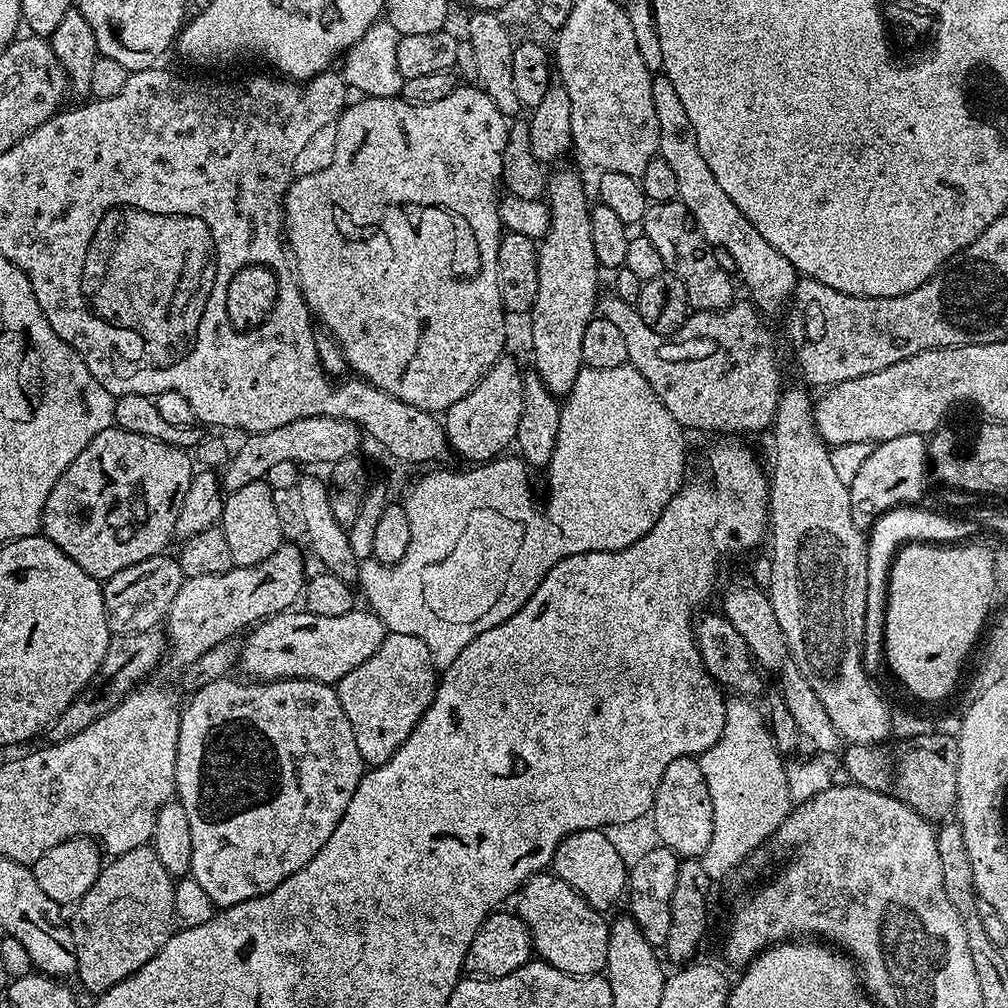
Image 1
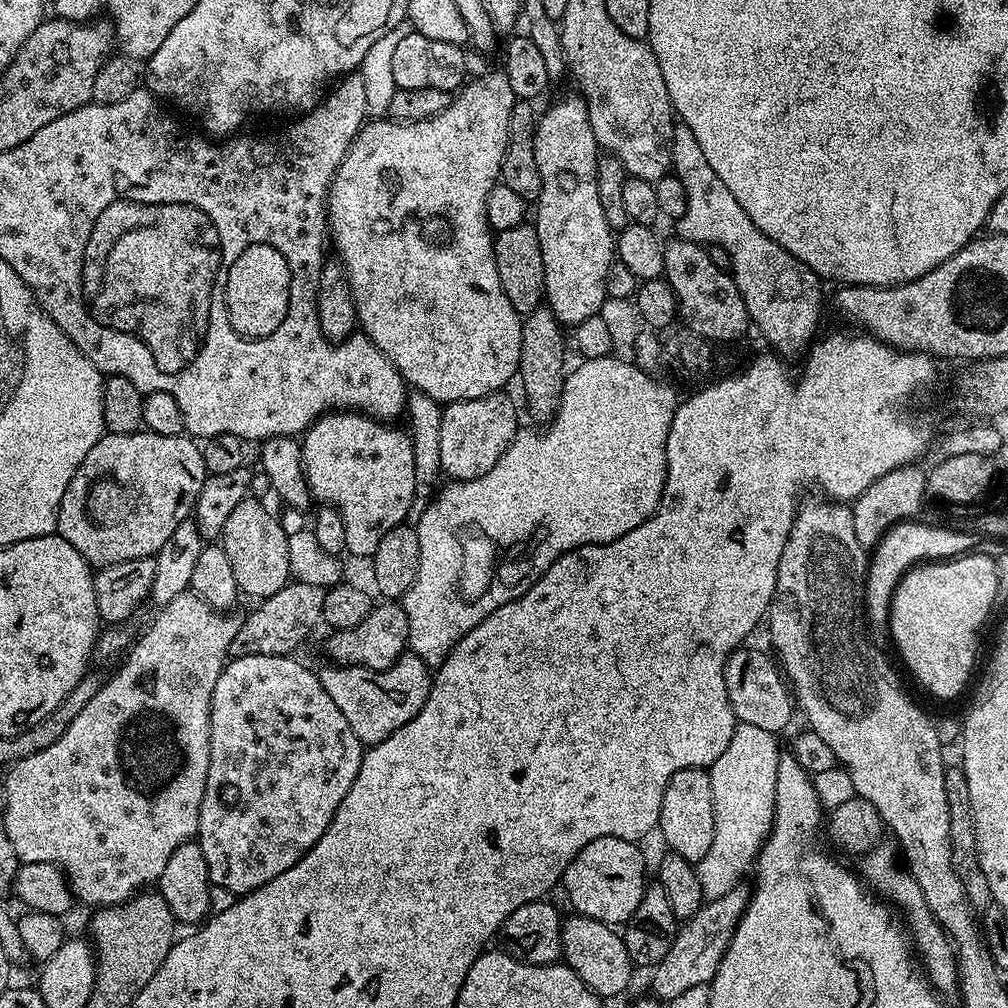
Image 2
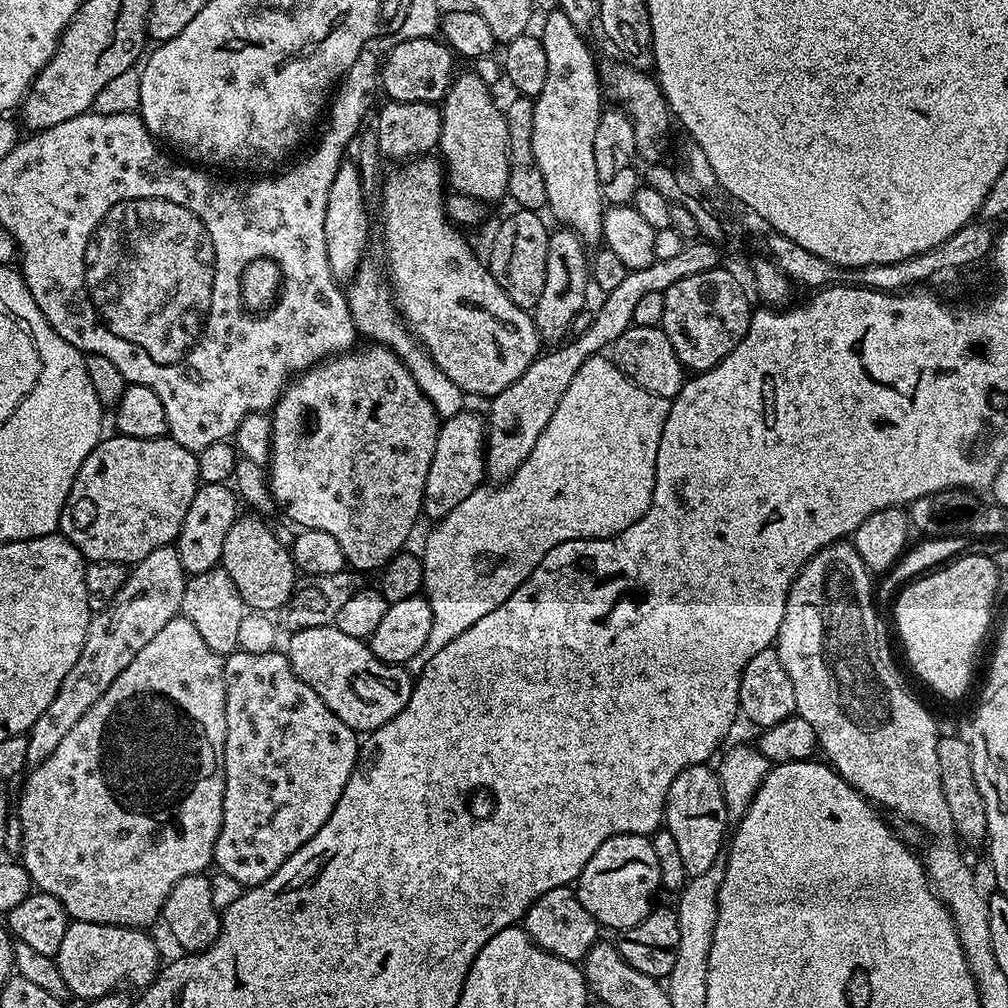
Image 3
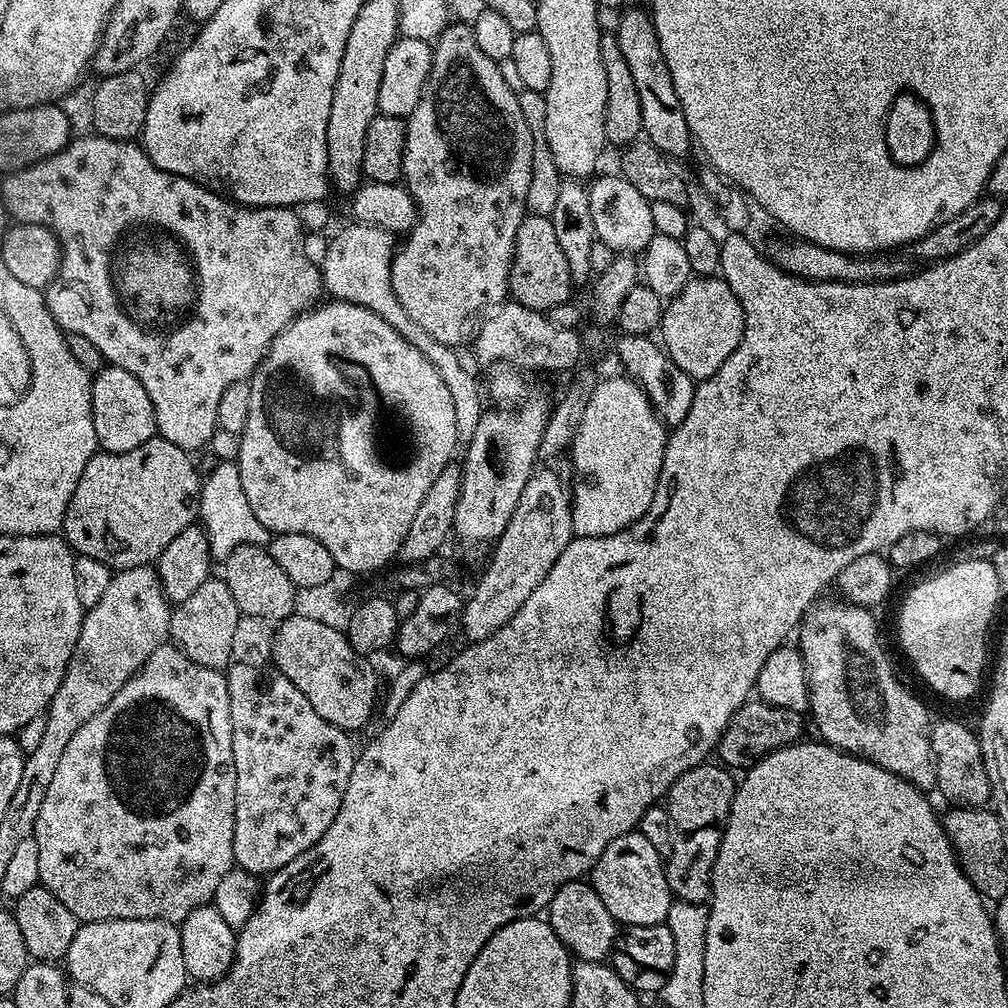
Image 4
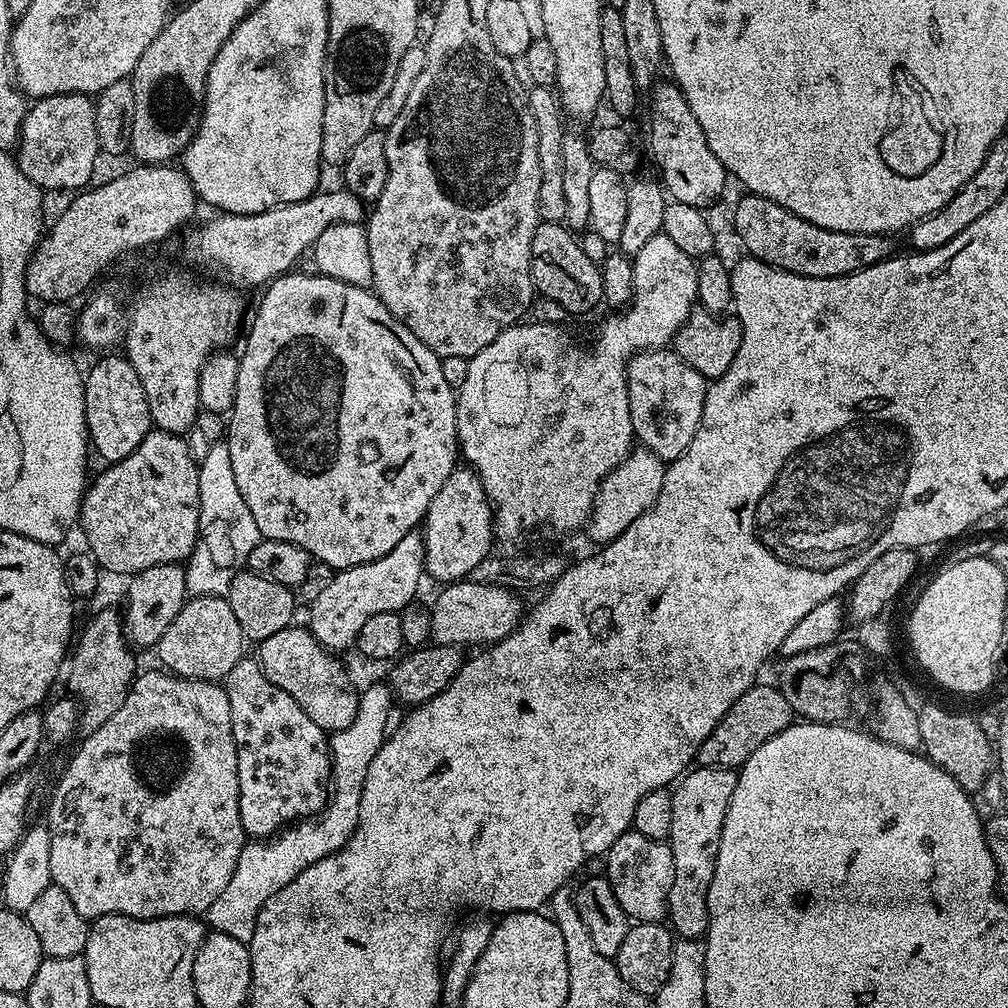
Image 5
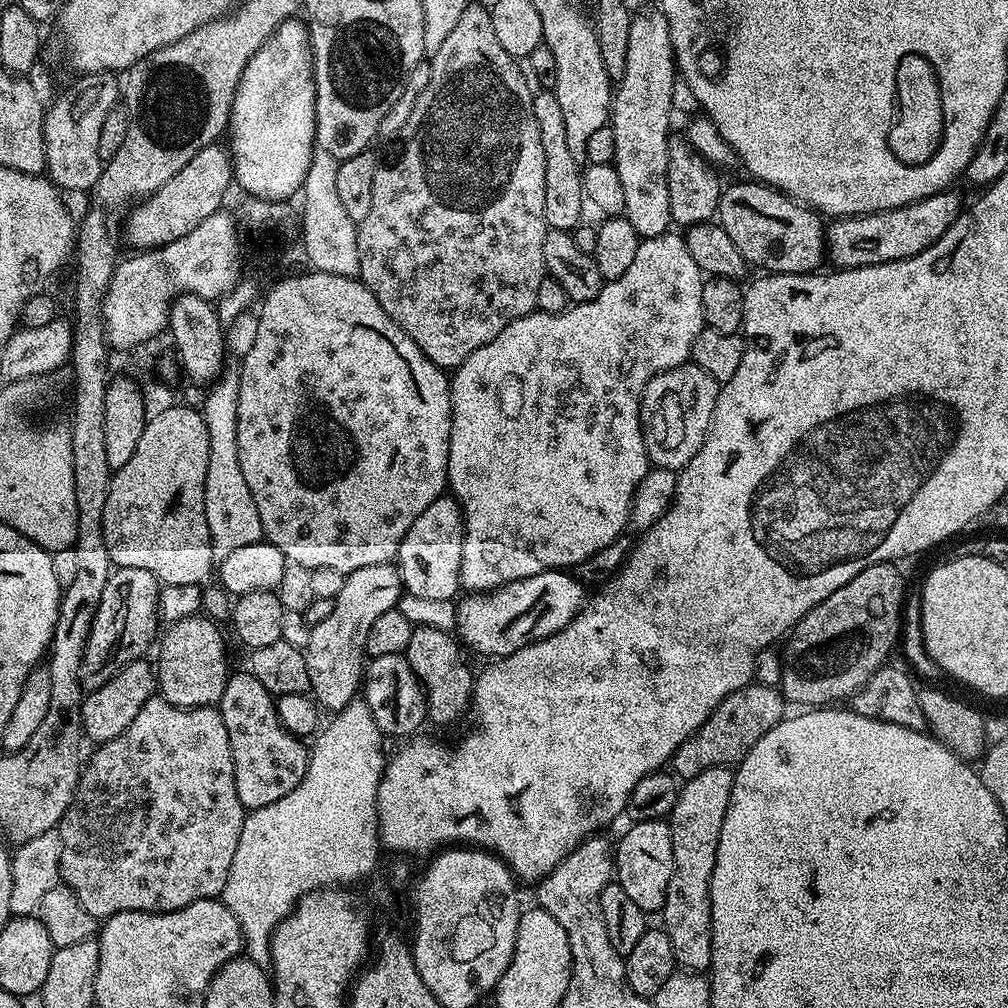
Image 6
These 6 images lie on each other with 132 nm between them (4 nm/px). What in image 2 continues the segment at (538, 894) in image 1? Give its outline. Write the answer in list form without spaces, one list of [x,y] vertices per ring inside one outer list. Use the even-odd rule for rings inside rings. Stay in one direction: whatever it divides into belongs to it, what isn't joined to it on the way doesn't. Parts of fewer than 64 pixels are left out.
[[[572,914],[563,921],[562,960],[582,978],[584,985],[601,998],[616,996],[628,988],[634,965],[628,956],[623,935],[613,925],[591,920],[589,916]]]

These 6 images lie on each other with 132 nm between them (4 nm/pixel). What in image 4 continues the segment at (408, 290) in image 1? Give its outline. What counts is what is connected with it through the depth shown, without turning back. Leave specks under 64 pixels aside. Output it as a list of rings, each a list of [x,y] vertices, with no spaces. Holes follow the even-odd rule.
[[[505,302],[495,309],[496,320],[492,320],[488,325],[481,327],[474,337],[476,344],[476,356],[484,364],[513,364],[516,368],[533,368],[540,372],[546,371],[564,372],[572,370],[579,363],[579,354],[582,351],[582,340],[576,332],[562,330],[551,324],[547,315],[542,312],[535,312],[529,308],[523,308],[521,304],[515,302]]]

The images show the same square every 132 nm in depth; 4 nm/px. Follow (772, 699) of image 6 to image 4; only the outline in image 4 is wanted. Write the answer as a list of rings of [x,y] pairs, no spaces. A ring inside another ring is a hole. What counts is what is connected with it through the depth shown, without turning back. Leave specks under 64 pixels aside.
[[[759,698],[749,699],[730,718],[724,733],[720,735],[718,745],[718,760],[721,765],[729,769],[747,770],[757,760],[768,756],[771,752],[777,752],[779,748],[785,748],[797,743],[804,732],[805,717],[794,710],[786,710],[782,706],[765,704]]]

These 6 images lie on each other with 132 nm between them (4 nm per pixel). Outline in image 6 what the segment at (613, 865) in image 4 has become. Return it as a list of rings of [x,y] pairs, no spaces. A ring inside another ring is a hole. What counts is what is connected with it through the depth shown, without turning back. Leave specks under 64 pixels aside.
[[[667,819],[638,820],[624,832],[614,848],[614,880],[626,890],[626,895],[646,914],[659,913],[664,907],[670,878],[676,873],[672,825]]]

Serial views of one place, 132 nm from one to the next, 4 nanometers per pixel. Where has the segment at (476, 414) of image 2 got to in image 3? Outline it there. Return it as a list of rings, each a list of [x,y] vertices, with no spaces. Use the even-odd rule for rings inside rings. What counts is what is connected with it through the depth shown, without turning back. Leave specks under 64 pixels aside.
[[[463,410],[449,420],[443,421],[440,425],[438,442],[434,446],[434,458],[430,462],[430,474],[426,474],[426,486],[424,487],[424,507],[422,509],[425,517],[429,516],[432,522],[442,519],[458,502],[470,498],[476,488],[481,487],[486,480],[486,465],[484,463],[484,453],[486,451],[486,424],[469,410]]]

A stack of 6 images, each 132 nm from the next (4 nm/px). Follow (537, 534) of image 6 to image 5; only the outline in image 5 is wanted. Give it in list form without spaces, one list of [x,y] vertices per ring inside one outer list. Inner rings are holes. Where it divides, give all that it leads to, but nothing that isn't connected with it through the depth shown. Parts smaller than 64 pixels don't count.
[[[658,235],[650,238],[642,250],[632,261],[634,270],[634,290],[632,291],[632,302],[629,316],[624,314],[608,314],[604,325],[596,332],[596,341],[592,348],[572,340],[567,332],[567,327],[558,324],[538,324],[535,322],[517,322],[512,327],[502,330],[490,346],[478,350],[468,361],[468,369],[464,372],[464,381],[458,384],[458,399],[456,401],[456,439],[458,441],[458,452],[466,459],[467,467],[476,473],[476,477],[482,482],[486,490],[488,500],[494,509],[494,532],[497,537],[504,540],[516,540],[523,532],[532,532],[535,528],[553,528],[556,532],[576,532],[587,525],[592,514],[592,501],[596,499],[596,492],[600,489],[601,482],[611,474],[614,469],[625,460],[629,452],[634,448],[634,433],[632,431],[632,419],[630,418],[630,398],[628,397],[628,361],[638,352],[650,352],[654,348],[664,348],[671,345],[676,331],[686,322],[686,318],[693,312],[697,303],[696,277],[697,261],[687,256],[683,250],[670,242],[670,238]]]

